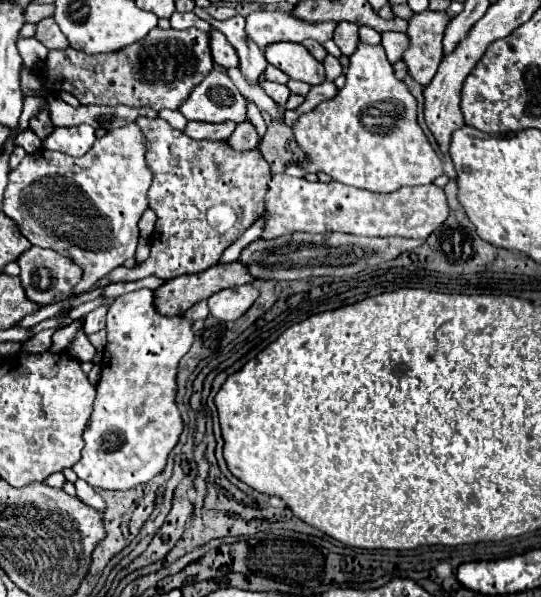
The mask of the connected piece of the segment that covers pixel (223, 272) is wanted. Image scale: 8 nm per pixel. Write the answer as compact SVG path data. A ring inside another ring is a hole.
M241 262L215 264L213 268L199 272L197 276L177 276L177 280L167 280L161 288L157 288L157 310L167 316L179 316L185 310L189 310L193 304L197 304L199 300L209 298L223 288L233 288L233 286L253 284L253 282L255 282L255 278L249 276L249 270Z

